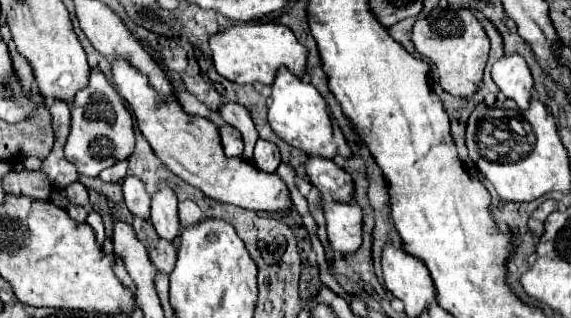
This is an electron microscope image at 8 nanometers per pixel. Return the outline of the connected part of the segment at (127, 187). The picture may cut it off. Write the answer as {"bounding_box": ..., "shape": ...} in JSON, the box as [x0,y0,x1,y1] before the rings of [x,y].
{"bounding_box":[122,176,150,220],"shape":[[[128,176],[122,182],[122,190],[124,190],[126,206],[132,212],[132,216],[142,218],[142,220],[150,220],[150,196],[146,194],[146,186],[138,178]]]}

